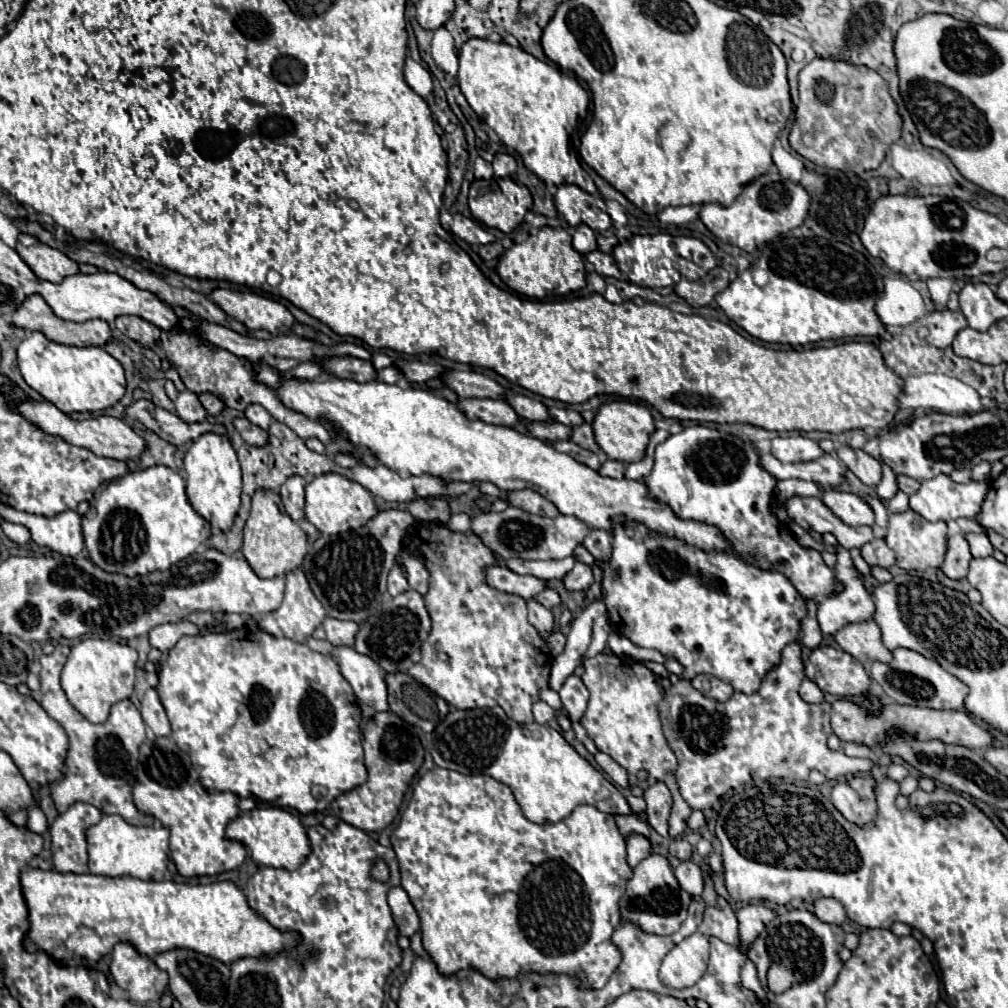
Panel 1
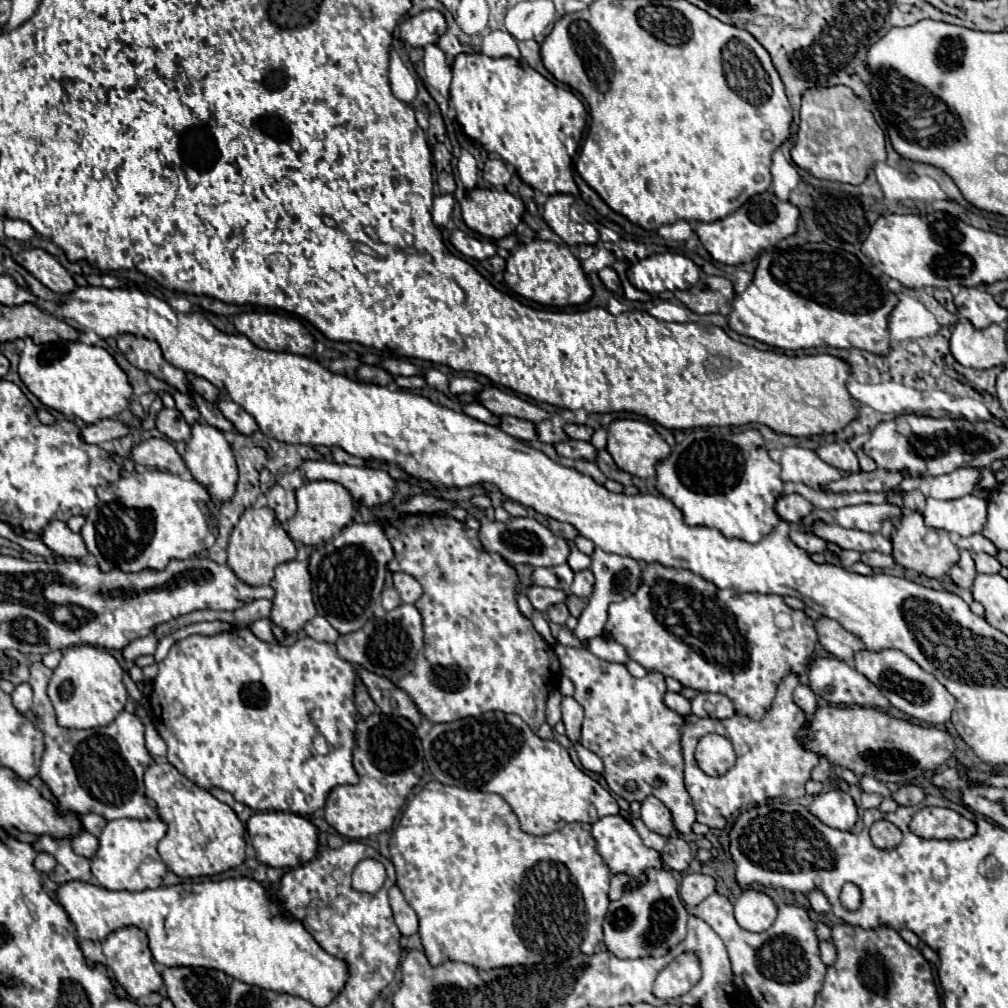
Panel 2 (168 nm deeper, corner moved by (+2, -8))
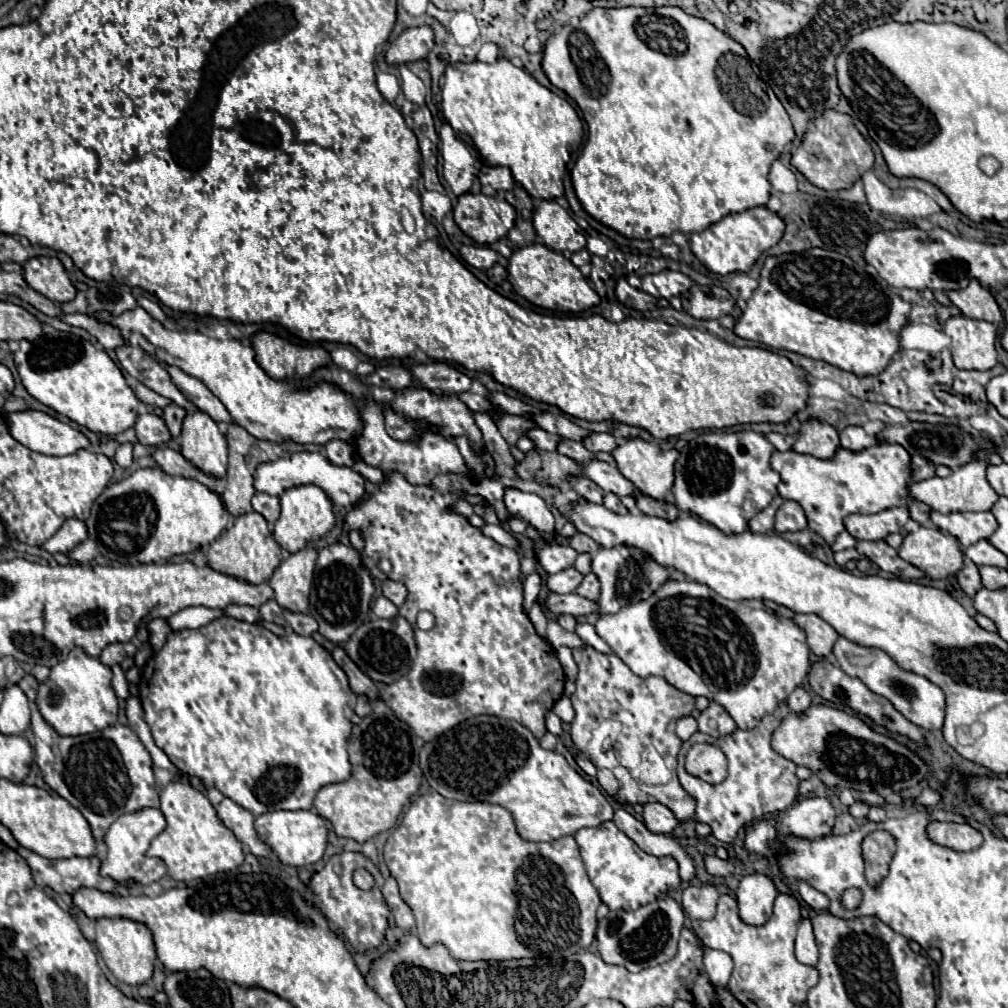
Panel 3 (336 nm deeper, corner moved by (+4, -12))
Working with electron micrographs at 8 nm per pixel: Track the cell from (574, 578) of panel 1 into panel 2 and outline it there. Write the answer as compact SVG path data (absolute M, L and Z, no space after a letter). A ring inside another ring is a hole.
M591 570L575 572L575 580L571 584L571 594L579 596L579 598L589 598L593 592L593 584L595 584L595 578L593 578Z

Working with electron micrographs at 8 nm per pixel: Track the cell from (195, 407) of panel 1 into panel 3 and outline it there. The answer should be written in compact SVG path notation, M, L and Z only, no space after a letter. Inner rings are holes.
M145 412L139 416L139 420L135 424L135 432L137 432L137 440L147 446L167 444L173 440L165 420L157 414L151 414L151 412Z

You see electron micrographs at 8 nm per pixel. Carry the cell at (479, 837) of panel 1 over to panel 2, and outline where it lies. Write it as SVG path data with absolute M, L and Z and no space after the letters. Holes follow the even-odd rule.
M437 780L425 784L425 788L413 796L413 800L407 804L399 826L389 838L389 852L391 862L395 864L397 872L397 886L405 894L405 900L413 906L419 918L419 936L425 948L425 956L431 964L441 964L445 956L451 960L473 964L475 968L501 968L505 964L539 964L539 962L557 962L569 958L569 952L581 950L583 954L593 954L595 946L601 942L601 924L605 916L605 908L609 906L609 868L605 868L605 862L595 852L593 838L589 836L589 824L567 824L565 828L545 834L545 836L529 836L519 828L519 820L511 806L497 794L487 794L479 790L463 790L455 786L441 784Z

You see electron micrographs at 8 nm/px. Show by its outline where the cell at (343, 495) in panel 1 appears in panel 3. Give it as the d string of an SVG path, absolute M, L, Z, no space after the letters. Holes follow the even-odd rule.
M311 484L295 486L295 488L289 488L287 492L283 492L279 498L281 498L281 516L275 522L273 538L287 552L293 554L297 550L307 548L313 542L317 542L319 538L325 538L335 528L335 512L333 512L331 498L321 488L315 488Z

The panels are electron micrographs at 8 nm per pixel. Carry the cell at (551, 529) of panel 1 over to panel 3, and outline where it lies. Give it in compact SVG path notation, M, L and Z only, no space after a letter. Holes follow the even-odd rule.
M535 542L533 552L537 556L537 562L543 566L547 574L555 574L559 570L573 566L577 558L577 552L571 546L557 546L547 542Z

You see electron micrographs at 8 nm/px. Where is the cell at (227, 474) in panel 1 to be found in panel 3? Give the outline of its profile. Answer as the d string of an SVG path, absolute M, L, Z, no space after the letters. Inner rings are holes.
M205 412L185 416L181 430L181 454L199 470L215 478L227 474L227 440Z

